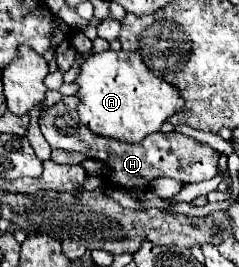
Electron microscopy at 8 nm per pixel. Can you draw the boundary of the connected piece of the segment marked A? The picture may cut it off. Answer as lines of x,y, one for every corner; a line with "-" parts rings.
107,50
101,54
93,54
89,56
83,66
81,66
81,76
77,78
79,84
79,92
77,96
81,98
81,104
77,108
81,122
97,136
107,136
107,138
115,138
121,142
129,142
129,144
137,144
141,142
145,136
161,130
161,126
165,124
165,120
173,114
177,114
179,110
185,108
185,100
181,98
181,94
175,92
175,88
171,84
167,84
165,80
157,78
141,60
141,56
137,52
125,52
125,50

